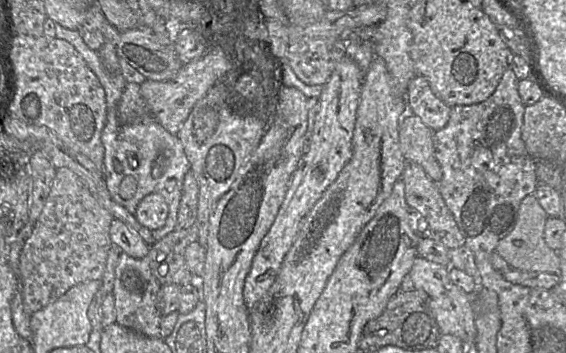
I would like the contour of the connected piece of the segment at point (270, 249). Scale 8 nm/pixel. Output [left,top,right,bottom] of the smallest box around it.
[244,55,363,311]

